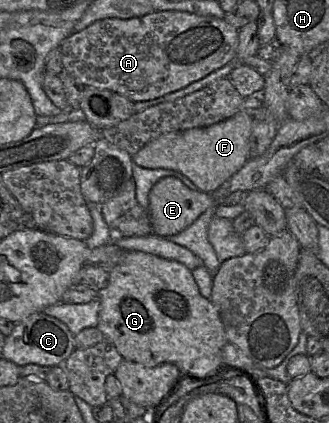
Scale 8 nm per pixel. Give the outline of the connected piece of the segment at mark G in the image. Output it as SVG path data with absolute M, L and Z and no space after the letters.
M127 251L123 260L111 268L109 282L99 291L98 329L112 343L124 360L154 367L172 363L180 371L202 379L222 362L222 348L228 339L219 312L210 299L203 297L184 264L140 251Z

